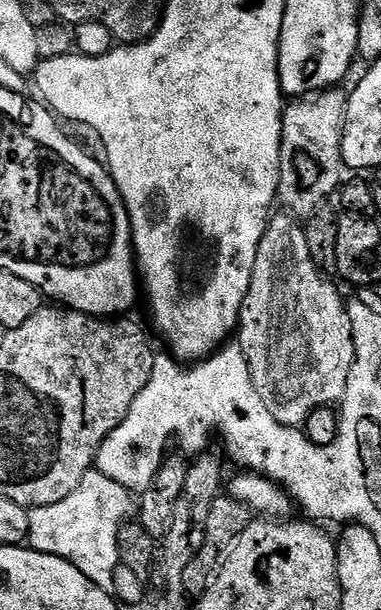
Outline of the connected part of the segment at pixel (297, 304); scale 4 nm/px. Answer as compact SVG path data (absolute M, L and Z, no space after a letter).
M274 212L272 216L270 216L269 225L265 228L265 234L257 248L257 258L255 259L255 267L251 275L251 287L247 291L245 302L241 308L239 344L249 364L251 379L255 383L255 389L259 391L263 403L267 403L271 415L275 415L275 419L281 425L301 427L304 426L305 420L311 415L311 411L327 409L344 402L347 383L349 382L349 376L352 375L354 371L355 355L357 354L355 351L355 321L352 316L349 318L349 309L345 306L345 301L341 298L340 291L329 282L330 278L318 269L315 259L311 259L311 247L307 243L304 224L288 212L280 212L281 213Z

